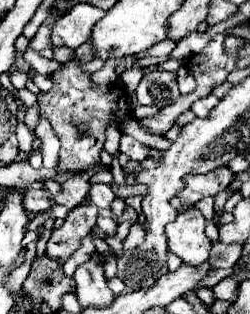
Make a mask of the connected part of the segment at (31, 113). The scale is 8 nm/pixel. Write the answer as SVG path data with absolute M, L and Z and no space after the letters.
M35 104L31 107L27 107L24 123L29 128L30 131L34 132L35 127L39 121L39 106Z

